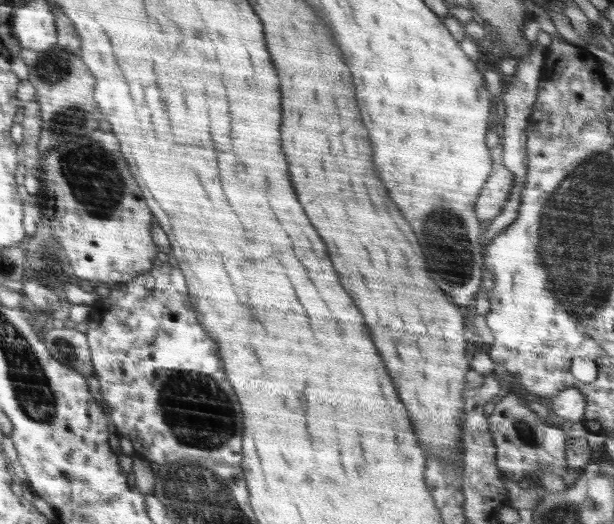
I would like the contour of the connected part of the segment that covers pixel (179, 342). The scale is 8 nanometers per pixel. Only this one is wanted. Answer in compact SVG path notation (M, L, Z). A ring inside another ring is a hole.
M169 263L154 266L148 272L121 284L121 288L111 289L109 297L105 299L100 298L91 305L92 310L89 313L89 322L87 322L89 329L87 330L86 337L90 346L94 376L98 378L101 385L100 392L108 404L107 408L109 408L108 415L111 425L117 428L120 436L131 440L135 456L156 462L157 464L167 464L167 462L181 460L181 458L193 458L193 460L211 458L211 460L217 460L217 462L237 465L241 462L241 438L243 438L241 408L239 408L237 396L233 394L233 388L229 386L229 382L225 378L217 344L207 336L197 320L195 310L189 300L186 280L181 272L179 268L169 266Z

